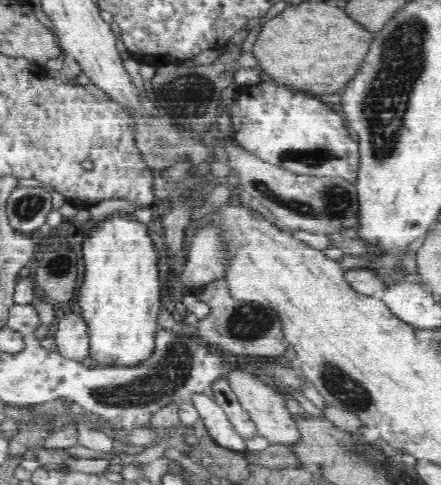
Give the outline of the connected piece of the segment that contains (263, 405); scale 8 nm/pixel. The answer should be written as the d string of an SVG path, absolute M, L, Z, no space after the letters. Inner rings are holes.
M232 371L228 381L240 405L249 413L258 434L265 438L270 445L295 445L301 440L300 429L297 428L294 417L286 407L287 397L273 391L269 385L258 382L253 375L247 372Z

